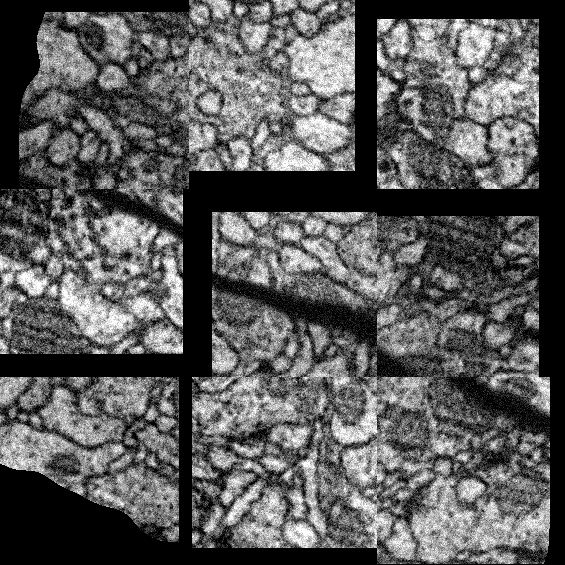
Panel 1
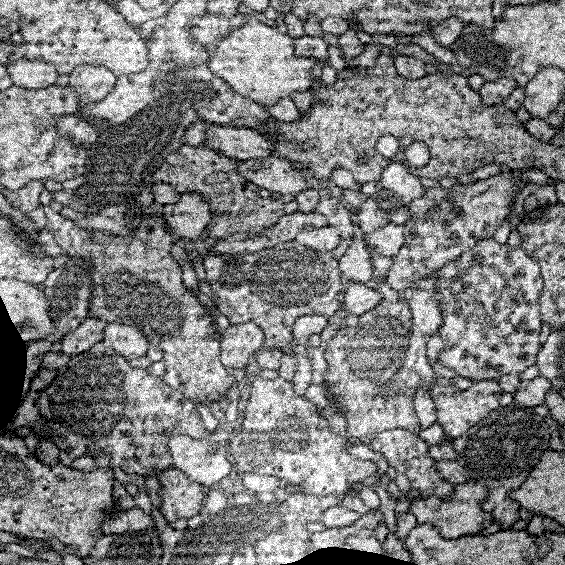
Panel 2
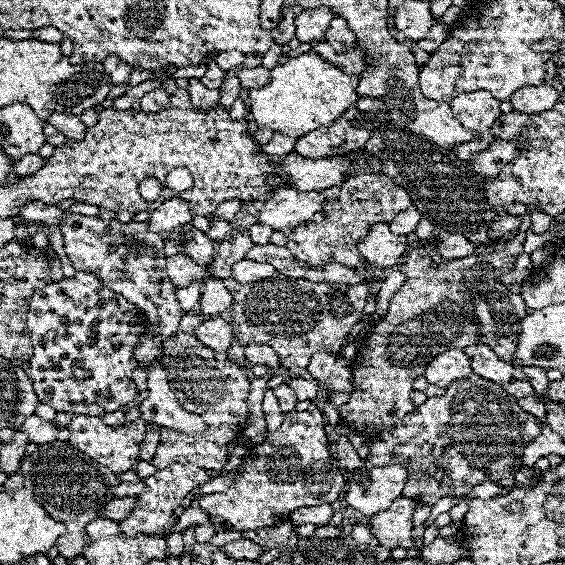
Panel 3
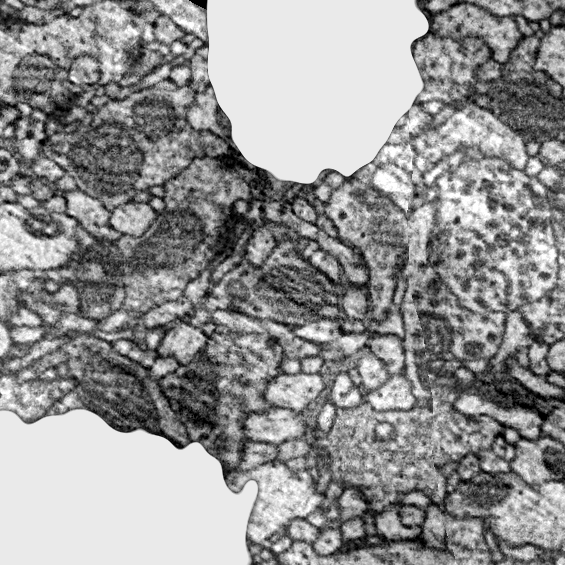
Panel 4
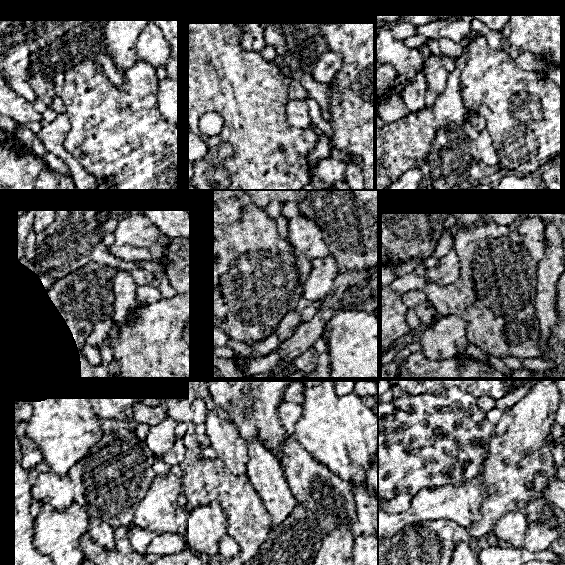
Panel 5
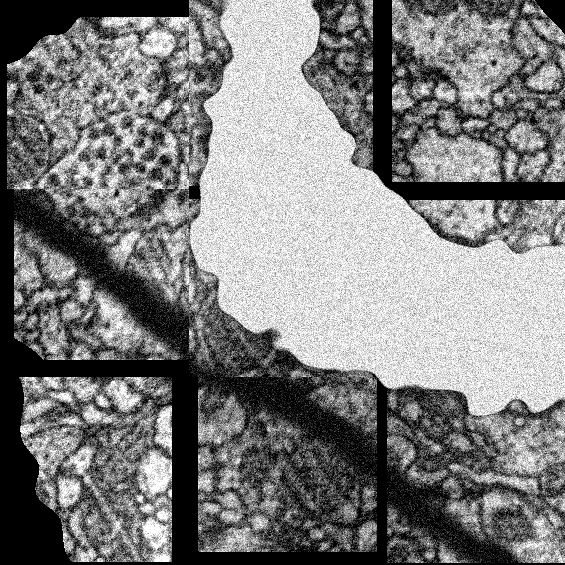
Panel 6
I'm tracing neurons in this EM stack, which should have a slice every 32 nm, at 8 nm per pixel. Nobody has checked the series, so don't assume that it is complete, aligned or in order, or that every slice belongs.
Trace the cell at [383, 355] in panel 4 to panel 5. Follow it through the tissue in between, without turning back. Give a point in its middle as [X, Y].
[512, 528]

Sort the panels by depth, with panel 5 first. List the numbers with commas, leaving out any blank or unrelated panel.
5, 2, 3, 6, 1, 4

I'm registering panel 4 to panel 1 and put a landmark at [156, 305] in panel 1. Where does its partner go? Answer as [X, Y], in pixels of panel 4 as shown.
[425, 150]

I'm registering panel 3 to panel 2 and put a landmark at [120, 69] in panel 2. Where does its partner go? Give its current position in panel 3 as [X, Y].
[446, 96]

